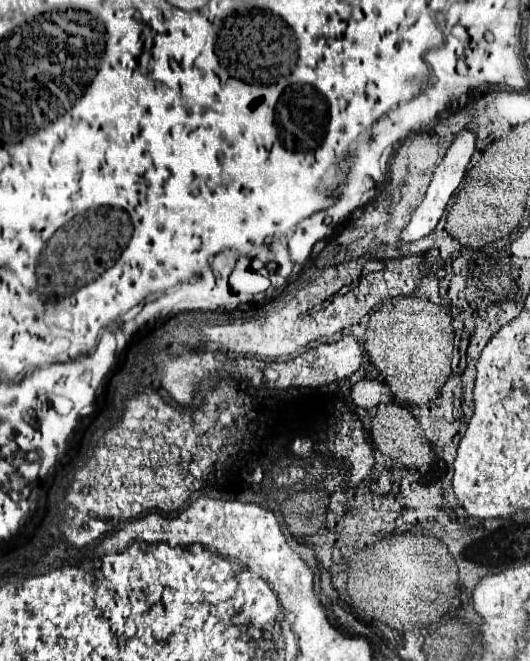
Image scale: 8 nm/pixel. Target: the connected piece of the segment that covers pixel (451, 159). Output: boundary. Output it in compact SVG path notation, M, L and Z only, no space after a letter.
M462 129L462 131L456 135L456 139L452 141L452 145L448 147L448 151L446 151L442 163L436 167L434 177L432 177L432 183L430 183L430 187L428 187L428 191L426 191L424 201L414 209L410 223L408 223L406 229L402 231L402 237L400 237L402 241L410 243L410 241L416 241L416 239L422 239L422 237L426 237L426 235L436 227L436 223L440 221L440 217L442 217L442 213L444 213L444 207L448 205L452 193L458 189L458 185L460 185L460 181L462 181L462 177L464 177L464 173L466 173L468 163L470 163L474 151L476 151L476 133L474 133L472 129Z

